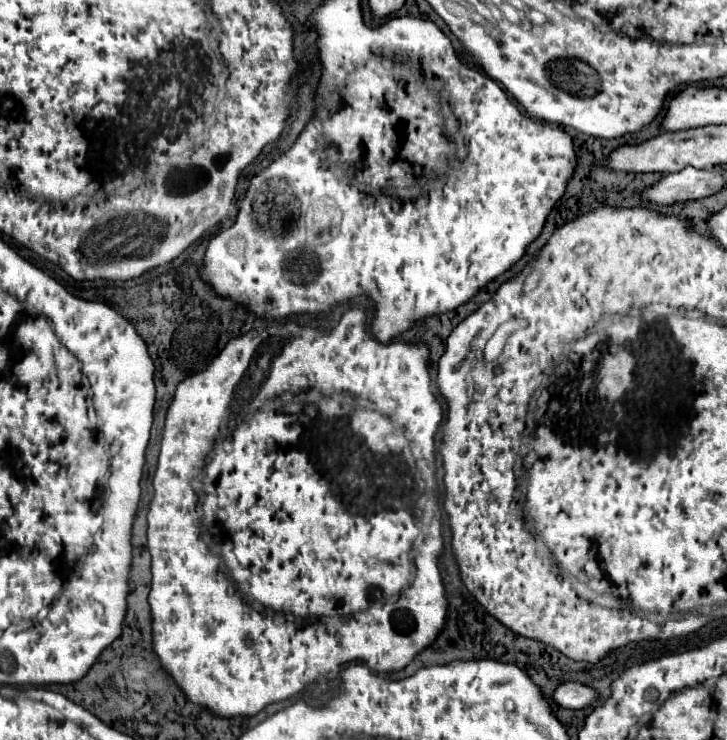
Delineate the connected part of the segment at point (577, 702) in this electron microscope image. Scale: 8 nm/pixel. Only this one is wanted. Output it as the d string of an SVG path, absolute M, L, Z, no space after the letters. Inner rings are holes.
M564 683L554 691L554 701L566 709L584 709L598 699L598 693L582 683Z

